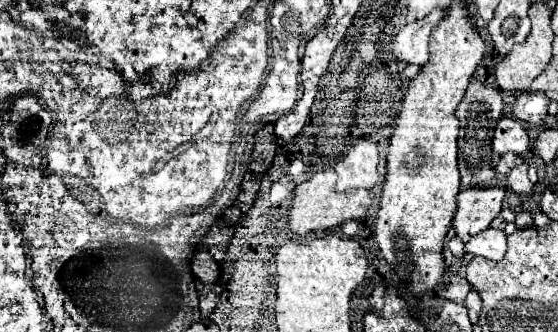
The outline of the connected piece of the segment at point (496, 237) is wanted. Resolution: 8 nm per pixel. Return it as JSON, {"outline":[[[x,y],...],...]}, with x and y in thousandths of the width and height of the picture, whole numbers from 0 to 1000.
{"outline":[[[873,690],[833,732],[833,756],[844,768],[862,768],[869,780],[898,786],[909,756],[909,708],[894,690]]]}

